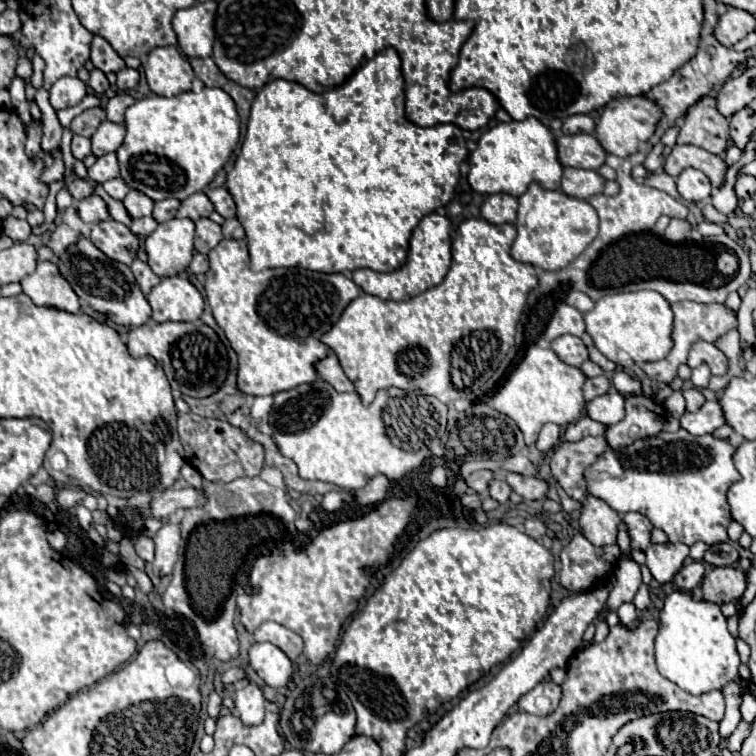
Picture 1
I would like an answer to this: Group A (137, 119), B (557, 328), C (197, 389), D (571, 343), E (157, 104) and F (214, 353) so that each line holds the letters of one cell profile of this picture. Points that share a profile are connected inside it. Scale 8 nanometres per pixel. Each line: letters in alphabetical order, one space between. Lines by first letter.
A E
B
C F
D

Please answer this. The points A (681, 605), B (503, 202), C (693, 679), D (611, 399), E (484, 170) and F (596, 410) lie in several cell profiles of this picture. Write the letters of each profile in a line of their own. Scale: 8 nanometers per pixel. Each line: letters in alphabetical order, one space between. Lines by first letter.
A C
B
D F
E

